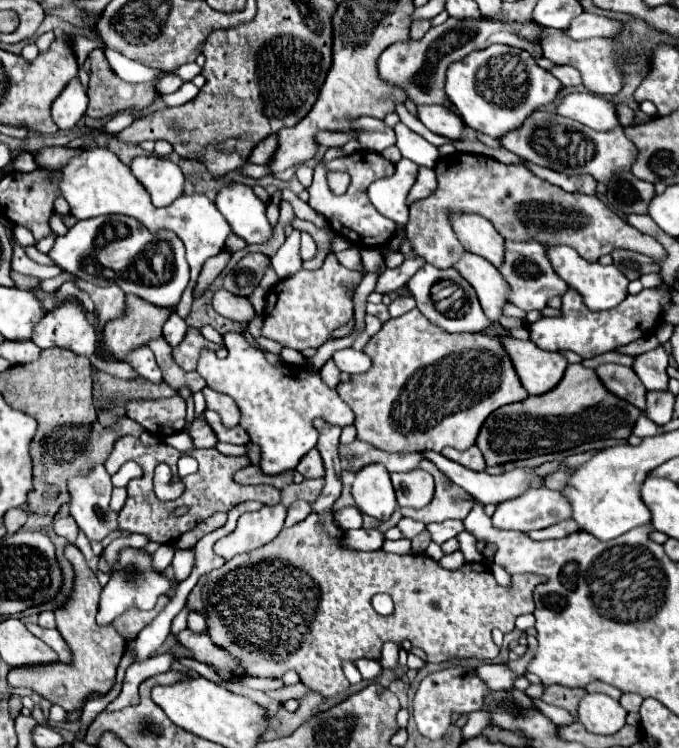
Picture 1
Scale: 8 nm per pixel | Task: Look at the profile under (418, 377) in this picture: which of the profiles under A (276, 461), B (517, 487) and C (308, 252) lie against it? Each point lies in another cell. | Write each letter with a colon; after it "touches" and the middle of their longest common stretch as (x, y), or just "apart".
A: touches (346, 404)
B: touches (432, 450)
C: apart

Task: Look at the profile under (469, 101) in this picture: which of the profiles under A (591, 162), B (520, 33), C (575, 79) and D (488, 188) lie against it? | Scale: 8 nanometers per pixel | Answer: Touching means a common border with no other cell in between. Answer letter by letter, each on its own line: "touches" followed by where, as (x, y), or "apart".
A: touches (519, 126)
B: touches (482, 49)
C: touches (556, 77)
D: apart

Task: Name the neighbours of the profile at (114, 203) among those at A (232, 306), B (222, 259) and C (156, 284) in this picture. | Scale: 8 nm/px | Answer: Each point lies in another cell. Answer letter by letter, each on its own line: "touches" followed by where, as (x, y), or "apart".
A: apart
B: touches (207, 260)
C: touches (145, 227)

